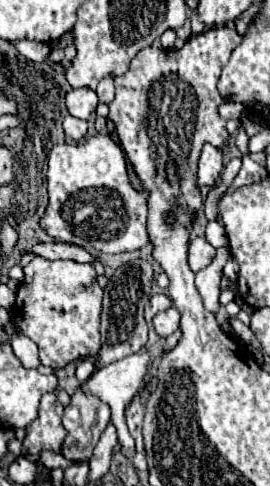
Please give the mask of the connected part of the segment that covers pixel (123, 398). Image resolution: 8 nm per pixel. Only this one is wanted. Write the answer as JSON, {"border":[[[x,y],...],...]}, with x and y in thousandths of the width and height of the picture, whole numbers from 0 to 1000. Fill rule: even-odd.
{"border":[[[496,726],[481,735],[459,735],[444,743],[422,743],[378,759],[356,759],[319,784],[296,788],[296,800],[319,809],[319,813],[348,813],[363,817],[370,825],[385,825],[407,842],[415,842],[415,870],[437,887],[437,912],[444,912],[444,928],[489,944],[496,940],[496,903],[481,899],[474,891],[474,879],[459,870],[459,837],[489,825],[489,817],[533,796],[533,772],[548,767],[548,726]]]}

